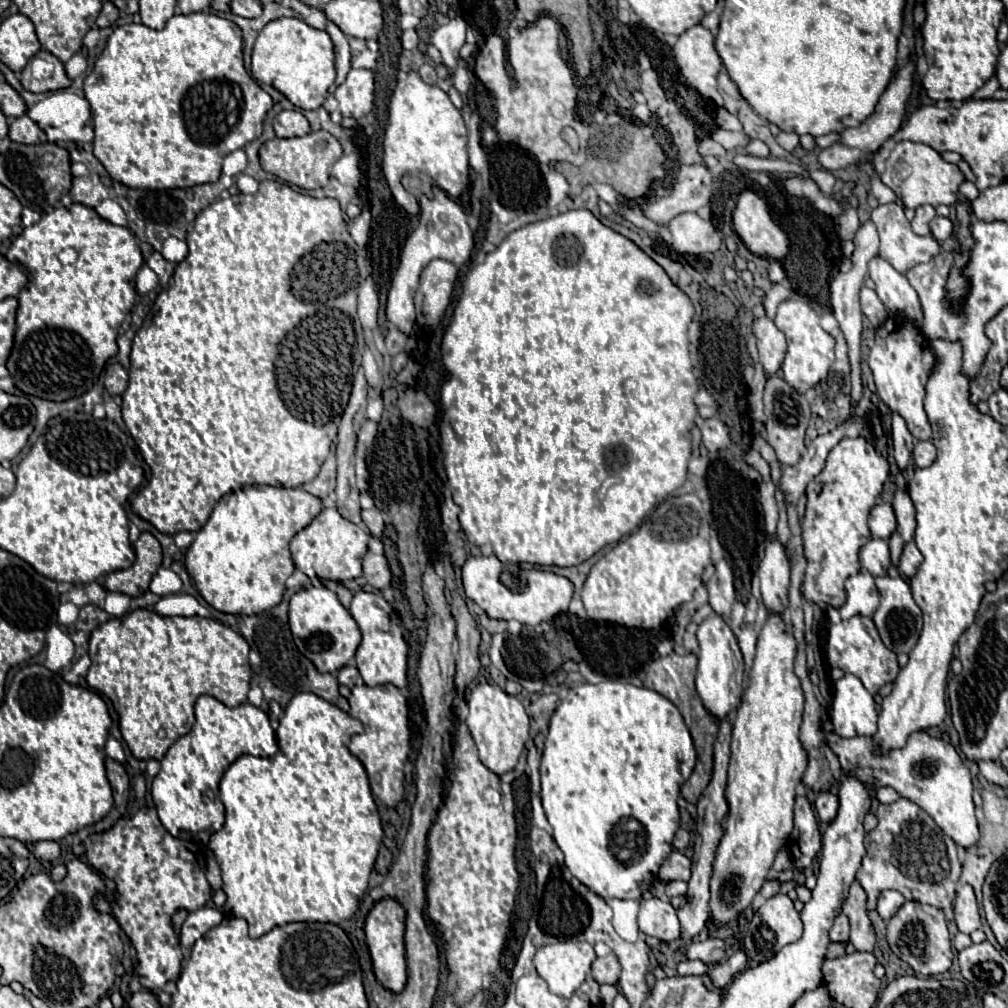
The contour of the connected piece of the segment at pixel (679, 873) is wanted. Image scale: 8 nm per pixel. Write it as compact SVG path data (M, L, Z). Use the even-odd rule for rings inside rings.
M672 850L672 854L662 864L662 868L658 872L658 878L664 880L664 882L668 882L668 880L688 882L690 870L692 870L692 860L688 856L684 856L684 854L680 854L678 850Z

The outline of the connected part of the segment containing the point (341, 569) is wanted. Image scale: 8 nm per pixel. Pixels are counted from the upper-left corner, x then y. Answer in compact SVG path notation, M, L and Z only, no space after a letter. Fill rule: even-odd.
M324 508L304 530L292 540L292 558L295 567L306 574L315 587L324 580L344 582L362 576L362 558L368 550L368 530L342 518L336 508Z

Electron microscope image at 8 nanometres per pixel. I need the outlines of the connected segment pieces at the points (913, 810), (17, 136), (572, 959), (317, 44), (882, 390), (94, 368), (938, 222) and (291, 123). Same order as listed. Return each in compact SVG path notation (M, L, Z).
M900 798L894 804L878 804L876 816L878 826L864 838L866 856L862 858L862 866L856 876L868 894L866 908L874 910L880 892L890 888L904 892L908 900L924 902L940 910L950 908L956 896L956 882L960 878L960 862L954 852L956 844L918 804L908 798Z
M18 116L12 124L10 124L10 134L8 134L14 142L22 142L22 144L42 144L46 142L46 134L42 132L42 128L38 128L38 124L34 124L34 120L30 120L30 116Z
M568 940L538 948L534 956L534 966L554 994L570 998L572 992L590 974L594 958L594 948L588 942Z
M300 18L268 22L252 48L252 76L282 92L296 108L316 110L324 104L328 88L336 80L334 44L324 30L316 30Z
M902 314L890 316L882 326L876 328L876 346L868 354L868 366L874 374L874 382L878 388L878 396L882 402L896 414L906 420L906 426L914 440L930 440L932 428L924 412L924 396L926 382L936 366L936 358L930 350L930 342L924 334Z
M72 204L68 208L58 208L30 228L24 228L10 246L6 258L18 264L28 276L28 284L18 296L18 330L6 364L16 386L26 394L54 402L82 396L96 384L106 362L118 354L118 326L136 302L134 280L144 264L144 256L134 234L126 226L116 226L100 218L94 208Z
M936 216L936 218L932 220L930 228L932 228L932 234L934 234L934 238L936 238L938 242L944 242L946 238L950 238L950 236L954 234L954 224L952 224L950 218Z
M282 110L274 118L274 132L278 138L294 138L294 136L306 136L310 132L308 120L298 110Z

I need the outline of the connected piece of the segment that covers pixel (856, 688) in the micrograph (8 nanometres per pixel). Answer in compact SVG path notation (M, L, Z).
M846 674L836 682L830 720L834 732L842 738L874 736L878 720L876 702L860 678Z

